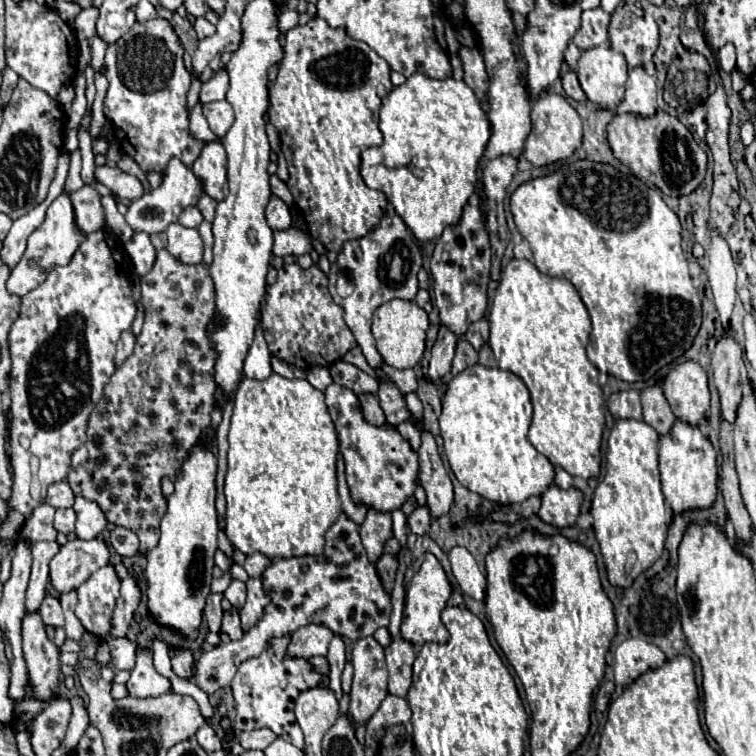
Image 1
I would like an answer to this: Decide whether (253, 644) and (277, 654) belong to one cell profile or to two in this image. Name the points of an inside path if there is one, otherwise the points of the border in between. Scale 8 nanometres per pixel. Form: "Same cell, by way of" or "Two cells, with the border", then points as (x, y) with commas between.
Two cells, with the border (230, 686), (239, 666), (243, 662), (256, 658), (267, 648), (270, 648), (270, 641), (272, 639), (290, 636)

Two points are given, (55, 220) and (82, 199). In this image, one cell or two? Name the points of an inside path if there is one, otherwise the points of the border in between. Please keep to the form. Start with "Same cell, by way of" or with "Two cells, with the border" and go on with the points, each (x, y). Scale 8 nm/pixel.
Two cells, with the border (70, 193), (71, 202), (73, 203), (73, 208), (75, 211), (75, 222), (77, 223), (77, 226), (80, 228), (80, 231), (86, 232), (86, 234)

